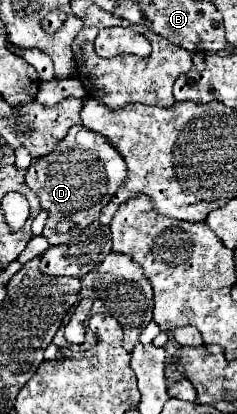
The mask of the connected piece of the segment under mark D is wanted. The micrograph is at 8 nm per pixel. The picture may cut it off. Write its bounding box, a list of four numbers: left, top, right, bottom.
[25,124,127,246]

